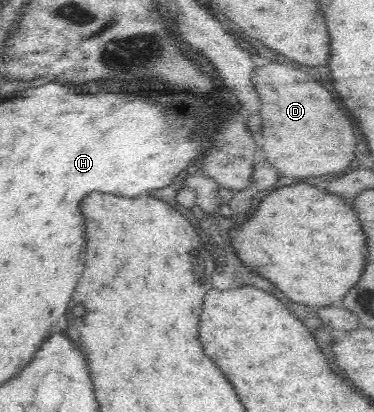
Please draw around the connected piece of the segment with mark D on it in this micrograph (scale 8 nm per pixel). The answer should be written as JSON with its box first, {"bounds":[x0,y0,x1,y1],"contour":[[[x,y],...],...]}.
{"bounds":[253,63,357,179],"contour":[[[277,63],[263,65],[255,69],[253,83],[261,95],[263,107],[262,151],[269,164],[279,175],[299,179],[299,177],[321,177],[329,173],[339,173],[349,167],[355,157],[357,137],[351,119],[341,111],[337,99],[317,81],[281,85],[273,79],[273,67]]]}

